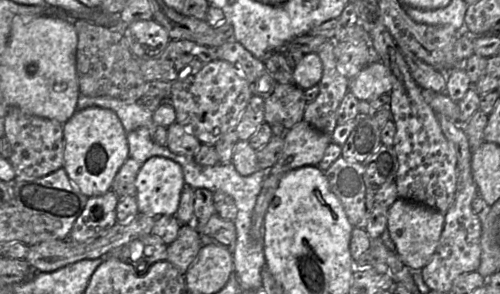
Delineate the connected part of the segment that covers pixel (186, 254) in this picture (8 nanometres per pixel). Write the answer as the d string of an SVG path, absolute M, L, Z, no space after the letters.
M182 225L177 238L168 245L167 261L185 274L203 246L201 234L193 225Z

